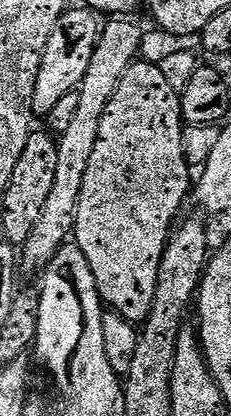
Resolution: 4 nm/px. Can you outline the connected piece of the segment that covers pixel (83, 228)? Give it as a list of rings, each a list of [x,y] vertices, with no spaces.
[[[144,60],[133,61],[132,66],[126,71],[126,75],[122,75],[122,79],[118,83],[118,91],[114,91],[114,95],[106,107],[106,115],[102,115],[102,127],[98,127],[98,143],[94,143],[94,155],[90,155],[90,163],[86,167],[86,179],[82,179],[82,195],[78,195],[78,215],[74,230],[74,244],[80,248],[82,255],[86,255],[86,263],[90,263],[90,267],[94,271],[94,279],[100,292],[101,302],[111,312],[133,323],[142,323],[150,315],[150,307],[154,303],[154,291],[158,291],[159,265],[162,263],[168,238],[172,236],[174,230],[174,222],[177,220],[176,212],[179,211],[184,196],[187,193],[189,196],[190,193],[190,185],[188,189],[190,166],[184,154],[183,135],[186,124],[181,109],[181,94],[174,91],[171,86],[173,78],[166,78],[160,70],[159,64],[152,62],[151,65],[150,62]]]

